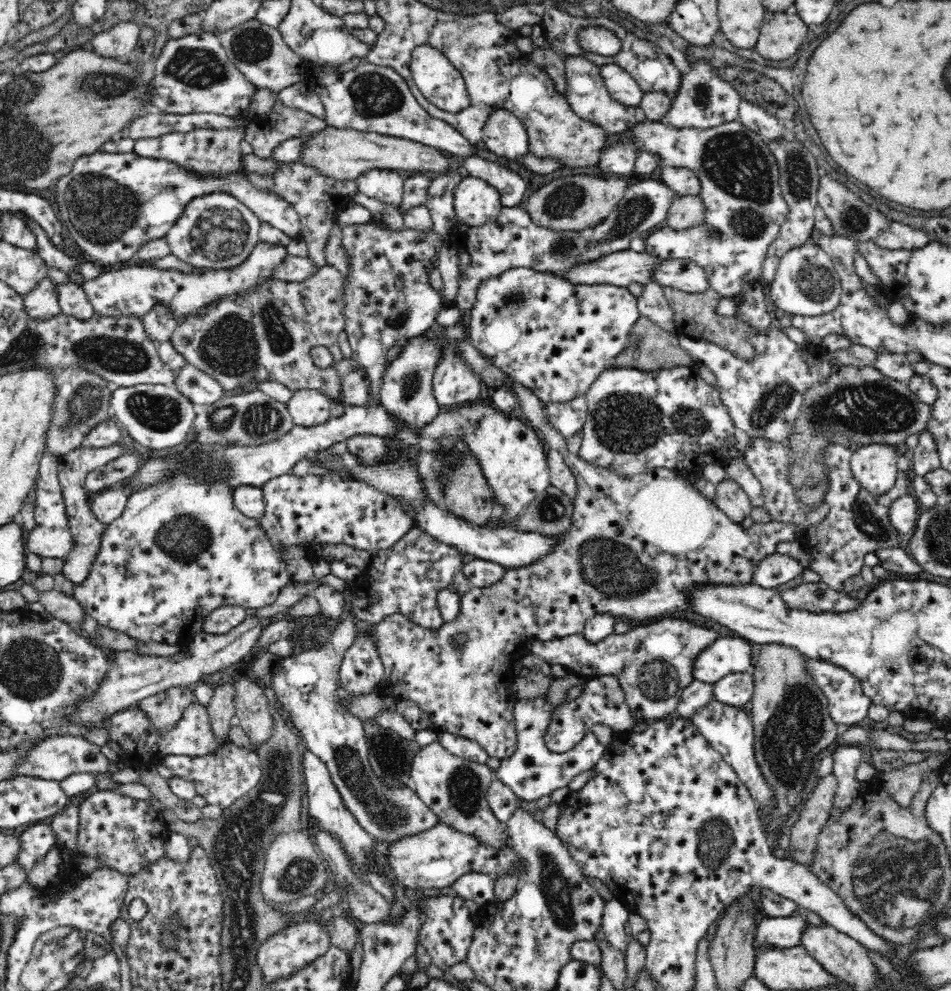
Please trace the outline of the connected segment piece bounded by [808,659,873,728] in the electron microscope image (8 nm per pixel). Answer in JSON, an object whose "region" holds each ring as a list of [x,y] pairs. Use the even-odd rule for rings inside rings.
{"region":[[[808,659],[814,681],[827,696],[833,721],[842,728],[864,720],[873,703],[850,672],[826,661]]]}

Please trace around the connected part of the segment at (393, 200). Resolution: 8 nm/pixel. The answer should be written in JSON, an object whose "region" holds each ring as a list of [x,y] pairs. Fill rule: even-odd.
{"region":[[[372,169],[363,172],[355,181],[360,193],[380,202],[399,206],[403,200],[406,175],[388,169]]]}

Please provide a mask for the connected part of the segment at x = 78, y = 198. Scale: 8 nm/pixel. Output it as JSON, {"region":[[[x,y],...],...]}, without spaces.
{"region":[[[98,151],[94,154],[81,156],[74,161],[72,170],[54,182],[56,188],[56,206],[58,214],[68,228],[72,240],[90,254],[92,262],[98,261],[105,267],[114,262],[125,263],[132,259],[146,242],[166,236],[170,227],[185,210],[186,206],[200,196],[206,194],[228,194],[242,202],[262,222],[278,228],[289,237],[301,232],[299,214],[286,199],[271,190],[262,190],[251,183],[251,176],[243,172],[218,172],[218,174],[198,174],[184,168],[167,158],[146,158],[134,151],[112,154]]]}

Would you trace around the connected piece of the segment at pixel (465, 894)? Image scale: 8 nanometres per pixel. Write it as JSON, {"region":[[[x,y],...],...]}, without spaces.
{"region":[[[468,873],[458,878],[447,891],[463,899],[474,900],[483,907],[495,900],[495,880],[487,874]]]}

